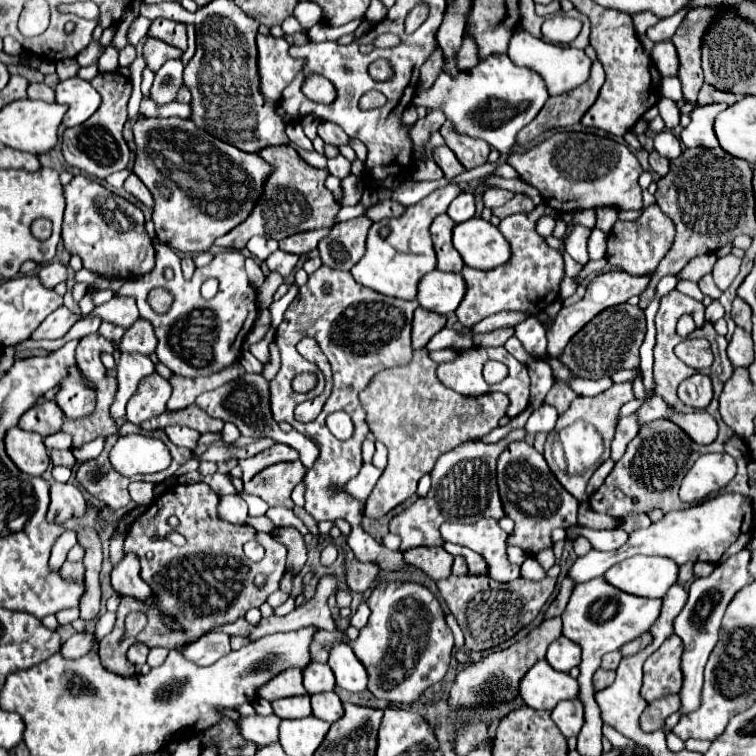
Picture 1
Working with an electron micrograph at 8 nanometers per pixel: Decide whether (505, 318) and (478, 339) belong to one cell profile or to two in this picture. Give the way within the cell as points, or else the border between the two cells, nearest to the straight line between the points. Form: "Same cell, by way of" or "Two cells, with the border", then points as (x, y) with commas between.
Two cells, with the border (473, 333), (478, 334), (490, 332), (502, 327), (515, 327)

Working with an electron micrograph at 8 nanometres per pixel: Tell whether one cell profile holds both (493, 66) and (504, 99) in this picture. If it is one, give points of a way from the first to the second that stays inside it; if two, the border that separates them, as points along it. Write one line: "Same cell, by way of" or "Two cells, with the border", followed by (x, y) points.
Same cell, by way of (507, 82)

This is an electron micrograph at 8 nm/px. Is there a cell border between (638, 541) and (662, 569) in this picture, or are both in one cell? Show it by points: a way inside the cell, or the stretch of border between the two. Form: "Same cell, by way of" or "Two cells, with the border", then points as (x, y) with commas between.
Two cells, with the border (603, 577), (603, 574), (611, 566), (636, 555), (665, 557), (666, 559), (673, 560), (680, 567)

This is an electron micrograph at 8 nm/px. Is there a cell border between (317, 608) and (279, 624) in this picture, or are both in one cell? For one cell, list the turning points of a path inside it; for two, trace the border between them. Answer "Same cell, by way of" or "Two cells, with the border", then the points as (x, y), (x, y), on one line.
Same cell, by way of (298, 622)

